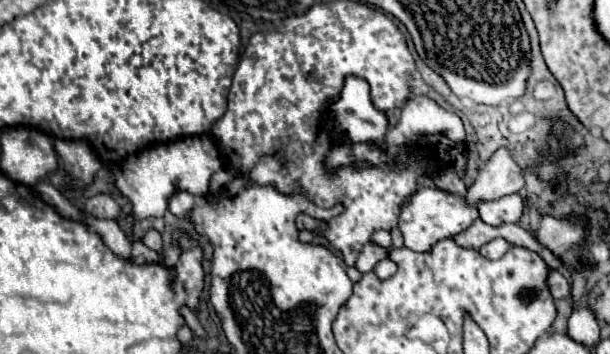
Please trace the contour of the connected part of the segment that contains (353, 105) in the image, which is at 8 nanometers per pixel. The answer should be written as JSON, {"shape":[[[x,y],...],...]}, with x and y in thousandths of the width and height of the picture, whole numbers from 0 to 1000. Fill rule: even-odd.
{"shape":[[[569,215],[562,260],[556,282],[543,299],[546,322],[546,362],[566,379],[566,395],[575,401],[625,401],[634,379],[634,333],[628,316],[621,316],[605,277],[605,237],[598,226],[589,226],[582,215]]]}

